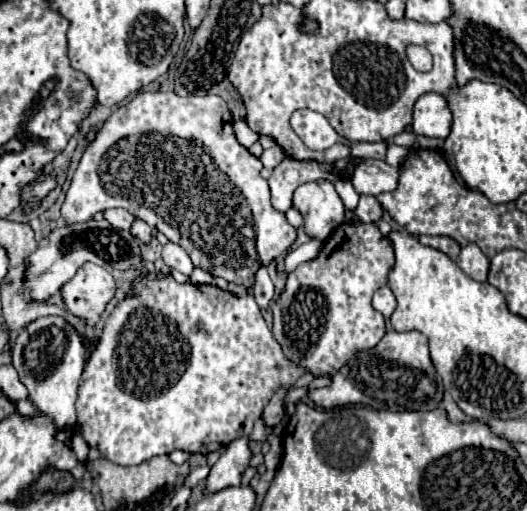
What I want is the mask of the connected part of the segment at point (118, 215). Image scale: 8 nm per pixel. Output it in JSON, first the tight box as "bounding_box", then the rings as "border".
{"bounding_box":[103,208,135,230],"border":[[[111,208],[111,210],[105,210],[103,214],[105,214],[105,220],[107,220],[109,224],[113,224],[115,228],[129,230],[129,228],[133,226],[133,222],[135,222],[135,216],[129,214],[129,212],[123,210],[123,208]]]}

